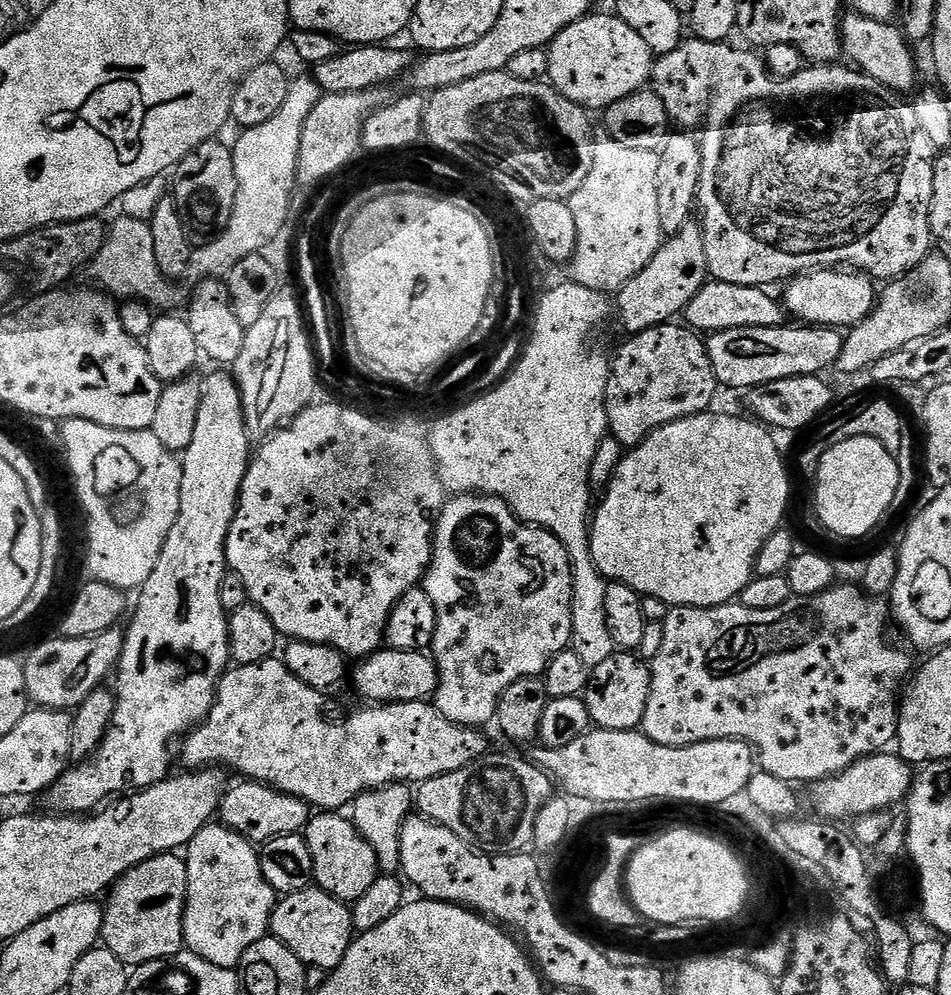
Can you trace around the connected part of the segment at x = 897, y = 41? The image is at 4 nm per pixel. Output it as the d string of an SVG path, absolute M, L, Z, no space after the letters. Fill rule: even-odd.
M849 11L840 22L840 42L845 57L849 56L851 63L861 72L865 72L874 82L882 82L882 86L893 88L895 92L908 94L916 84L916 60L912 57L909 41L903 31L895 23L866 18L858 12Z

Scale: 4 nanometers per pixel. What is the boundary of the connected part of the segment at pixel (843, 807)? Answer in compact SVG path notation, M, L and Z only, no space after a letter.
M885 750L872 756L863 756L837 776L815 781L811 785L812 804L817 812L815 815L828 822L844 822L842 820L851 821L853 818L869 816L872 812L891 809L891 804L896 804L899 800L901 803L912 791L914 768L899 754L892 753L891 756L890 753L891 751Z

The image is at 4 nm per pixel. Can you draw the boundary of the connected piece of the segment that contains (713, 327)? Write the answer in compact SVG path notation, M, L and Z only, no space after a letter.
M709 279L707 284L690 298L684 308L682 320L687 327L700 334L711 334L722 330L739 328L783 328L785 327L785 309L779 299L771 300L769 293L754 286L734 286L730 282Z

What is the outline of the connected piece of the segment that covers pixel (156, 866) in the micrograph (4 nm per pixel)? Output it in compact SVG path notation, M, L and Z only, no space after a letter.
M164 852L161 856L155 856L146 862L142 862L138 866L134 866L125 876L121 876L120 879L112 885L110 891L107 893L106 899L108 899L108 904L105 903L103 905L104 931L102 933L102 944L103 947L109 948L114 954L118 954L118 958L123 964L143 966L146 962L154 962L155 960L168 962L175 958L179 952L185 951L184 911L186 910L186 902L188 901L188 861L183 855L177 854L176 852Z

